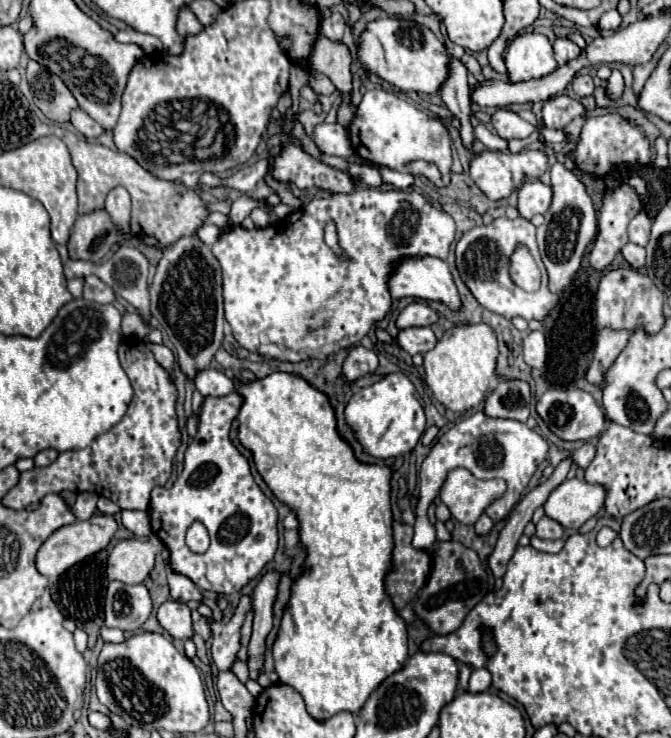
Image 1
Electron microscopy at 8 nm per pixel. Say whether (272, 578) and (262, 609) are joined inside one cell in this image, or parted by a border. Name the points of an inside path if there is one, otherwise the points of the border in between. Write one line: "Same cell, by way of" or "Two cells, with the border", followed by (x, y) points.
Same cell, by way of (263, 594)

